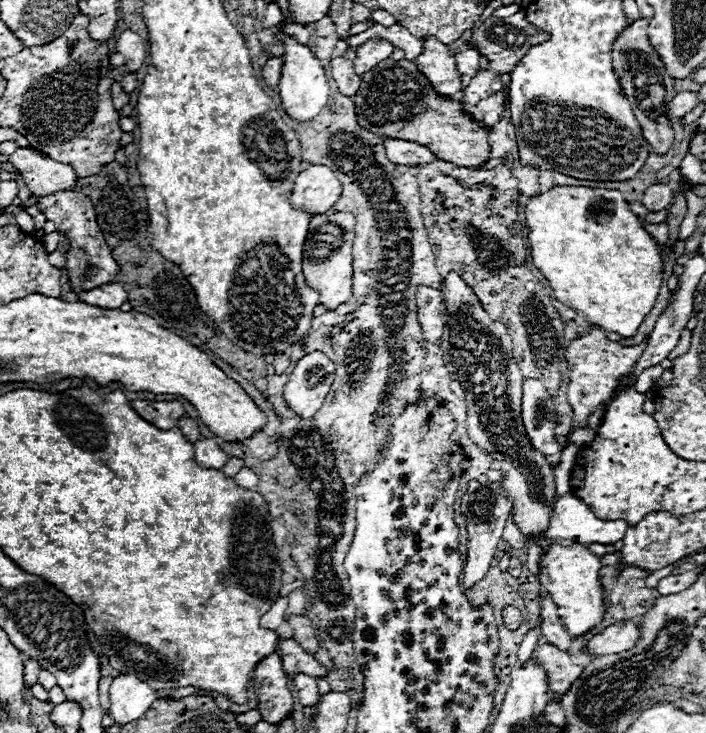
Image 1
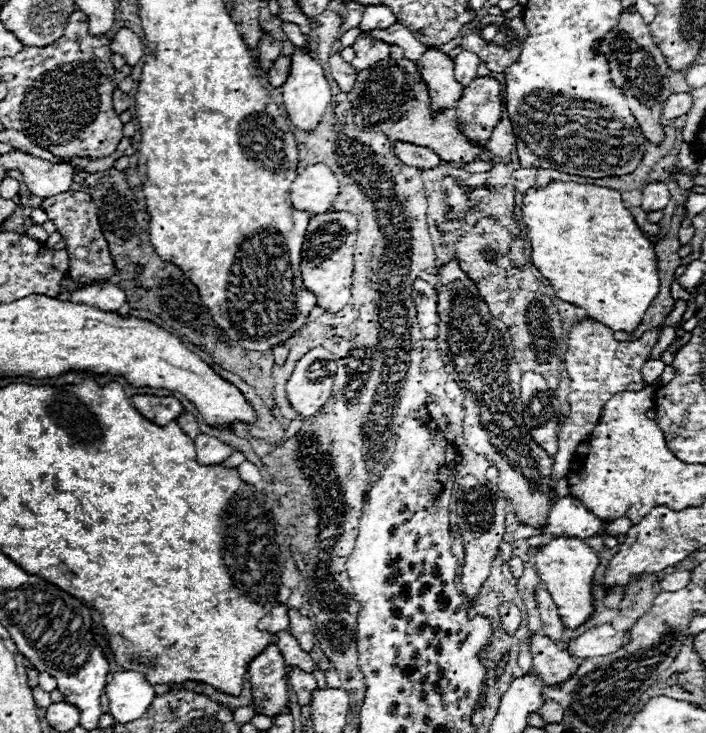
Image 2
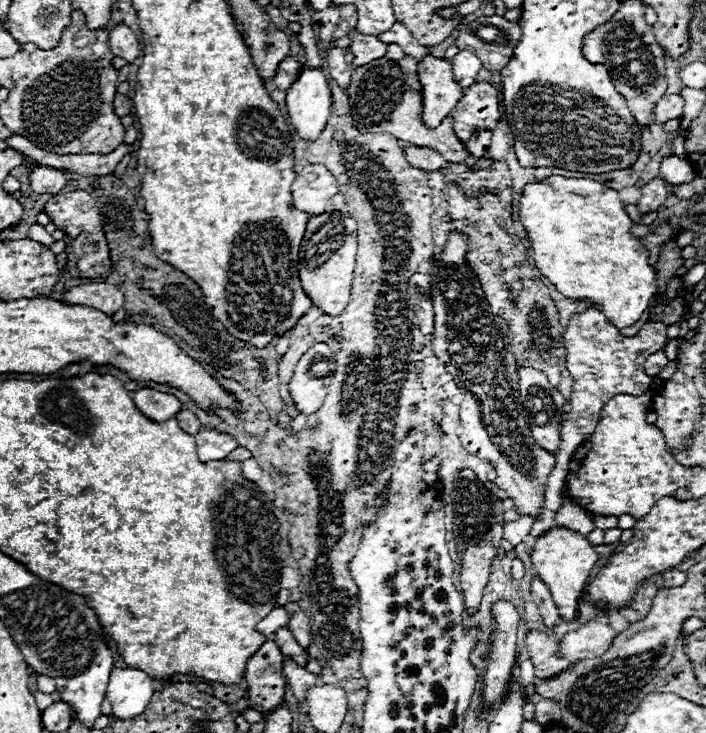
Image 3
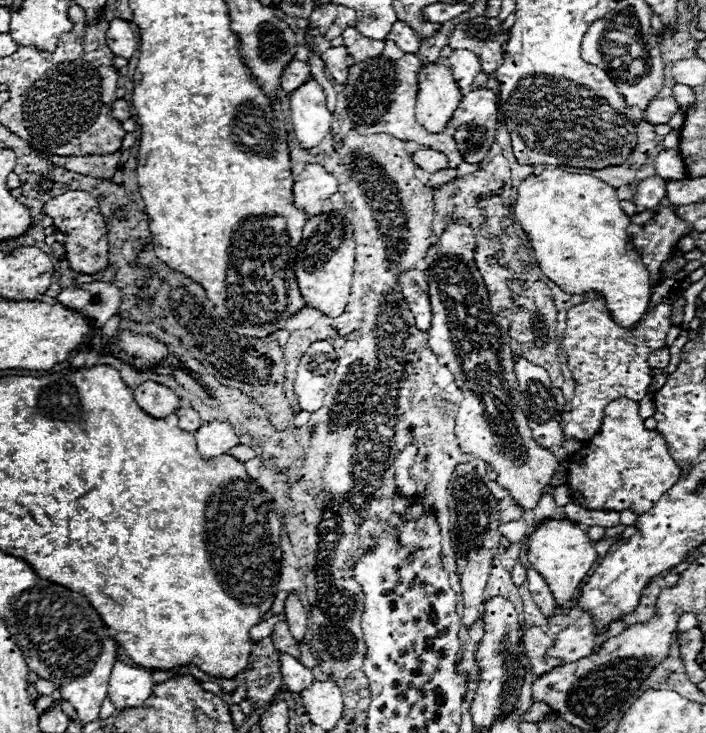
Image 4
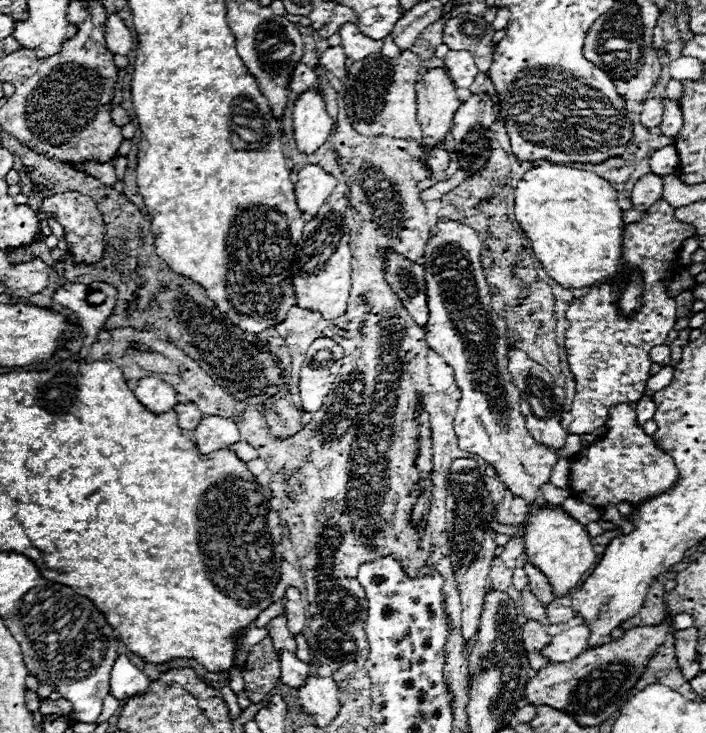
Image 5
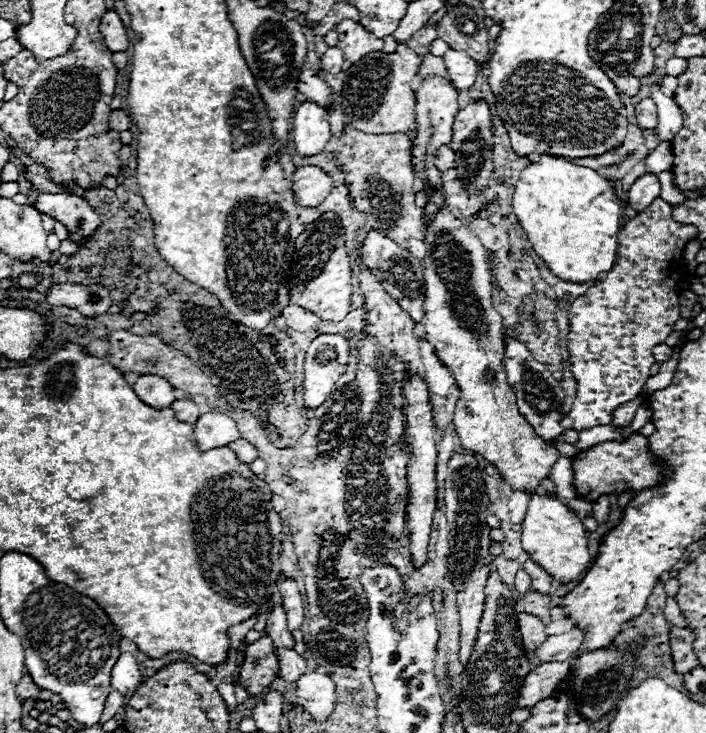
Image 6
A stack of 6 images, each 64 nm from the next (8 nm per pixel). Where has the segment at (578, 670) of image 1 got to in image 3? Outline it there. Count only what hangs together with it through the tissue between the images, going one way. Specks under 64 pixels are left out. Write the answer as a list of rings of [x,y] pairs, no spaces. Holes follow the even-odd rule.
[[[530,630],[526,634],[526,650],[528,656],[536,668],[536,678],[552,678],[556,674],[560,674],[562,670],[566,670],[570,666],[568,660],[560,658],[558,652],[558,642],[540,630]]]

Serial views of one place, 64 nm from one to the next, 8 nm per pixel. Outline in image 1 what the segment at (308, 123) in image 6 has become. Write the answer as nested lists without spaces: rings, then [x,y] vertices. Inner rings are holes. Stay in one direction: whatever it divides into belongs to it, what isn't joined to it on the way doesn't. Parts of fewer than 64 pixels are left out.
[[[282,34],[282,42],[286,44],[282,78],[280,78],[280,84],[278,84],[282,106],[284,106],[284,110],[290,118],[300,120],[300,122],[310,122],[316,114],[320,114],[324,110],[324,104],[328,104],[330,86],[326,82],[324,68],[322,68],[320,60],[310,52],[308,46],[298,44],[296,40],[288,38],[286,34]]]

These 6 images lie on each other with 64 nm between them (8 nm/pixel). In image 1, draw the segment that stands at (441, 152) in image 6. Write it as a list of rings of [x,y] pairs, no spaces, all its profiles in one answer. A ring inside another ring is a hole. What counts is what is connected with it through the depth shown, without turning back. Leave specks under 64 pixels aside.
[[[384,140],[384,146],[386,146],[386,156],[390,162],[396,162],[396,164],[404,164],[404,166],[416,166],[416,164],[430,164],[432,160],[436,160],[436,156],[416,144],[416,142],[408,142],[408,140]]]

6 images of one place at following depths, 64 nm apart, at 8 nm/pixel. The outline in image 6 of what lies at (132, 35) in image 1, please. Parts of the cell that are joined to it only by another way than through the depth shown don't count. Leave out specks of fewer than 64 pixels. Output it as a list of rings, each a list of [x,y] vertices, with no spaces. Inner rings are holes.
[[[108,10],[102,16],[100,34],[104,38],[104,44],[112,52],[126,52],[126,48],[128,48],[128,34],[126,34],[126,30],[122,26],[122,20],[118,18],[118,14],[114,10]]]

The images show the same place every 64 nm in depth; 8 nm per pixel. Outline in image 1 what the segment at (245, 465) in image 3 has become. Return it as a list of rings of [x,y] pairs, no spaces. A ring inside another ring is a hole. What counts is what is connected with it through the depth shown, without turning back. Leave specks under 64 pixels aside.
[[[242,466],[242,470],[236,474],[236,484],[240,488],[254,488],[258,484],[258,476],[248,466]]]

